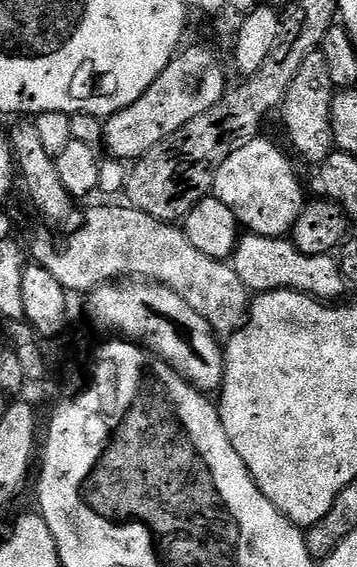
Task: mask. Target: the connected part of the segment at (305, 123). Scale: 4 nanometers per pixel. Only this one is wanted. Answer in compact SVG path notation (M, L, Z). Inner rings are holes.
M321 50L308 54L296 70L296 78L292 78L292 86L288 86L288 94L282 99L280 115L286 127L286 136L290 144L307 160L311 166L317 166L335 151L332 138L332 98L335 94L332 74L328 74L328 62Z

